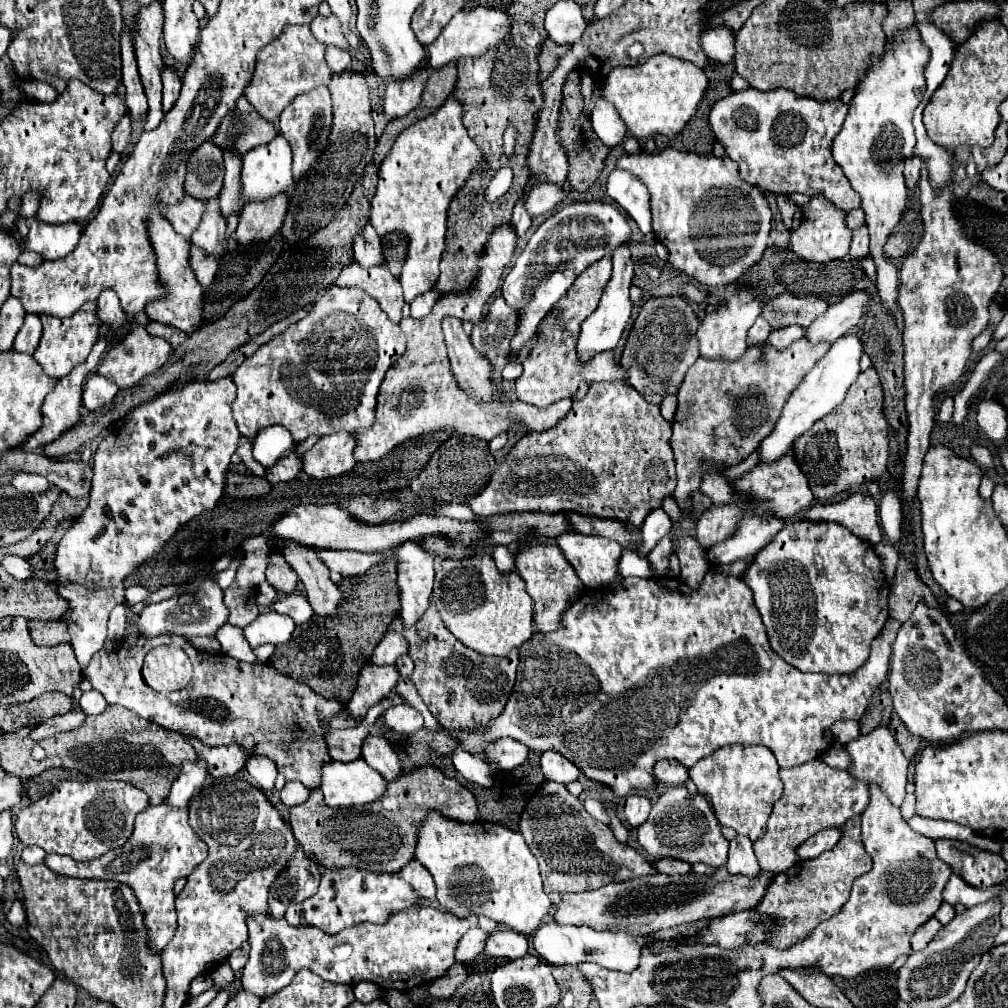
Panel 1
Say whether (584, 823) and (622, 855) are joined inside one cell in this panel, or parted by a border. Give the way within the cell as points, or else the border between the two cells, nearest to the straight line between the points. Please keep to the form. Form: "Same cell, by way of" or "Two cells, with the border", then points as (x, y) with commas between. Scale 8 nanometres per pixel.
Same cell, by way of (602, 834)

